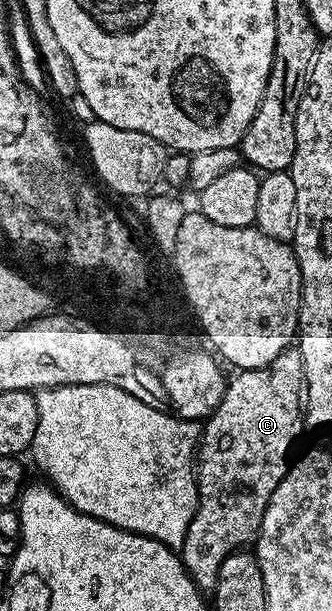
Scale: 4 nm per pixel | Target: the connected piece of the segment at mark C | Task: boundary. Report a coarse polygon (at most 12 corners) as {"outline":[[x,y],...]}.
{"outline":[[289,348],[227,379],[194,462],[200,499],[178,551],[216,589],[260,536],[304,434]]}

